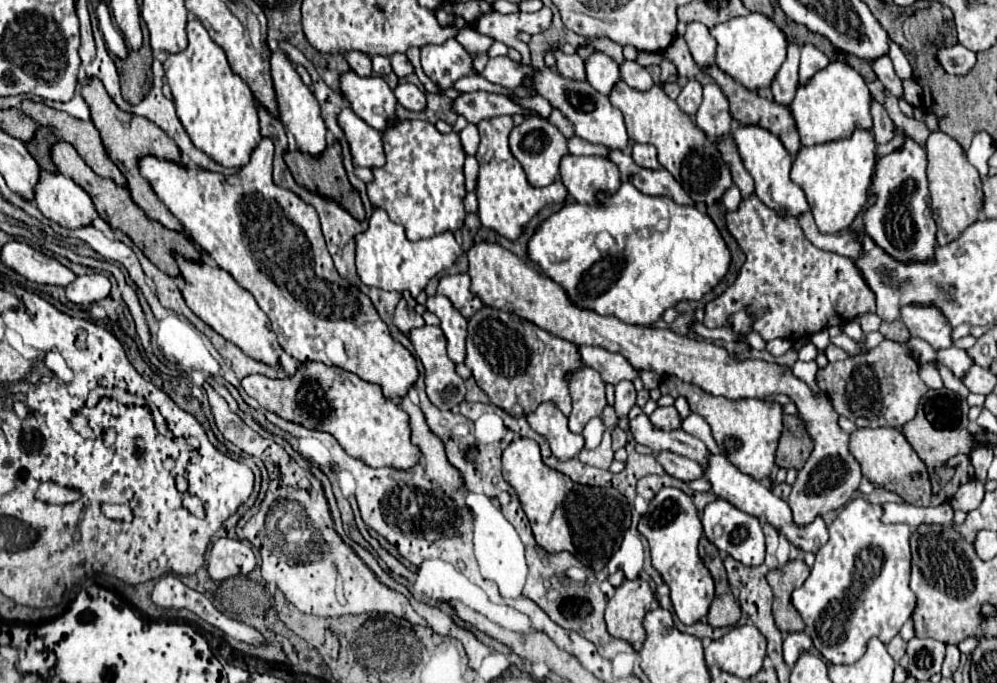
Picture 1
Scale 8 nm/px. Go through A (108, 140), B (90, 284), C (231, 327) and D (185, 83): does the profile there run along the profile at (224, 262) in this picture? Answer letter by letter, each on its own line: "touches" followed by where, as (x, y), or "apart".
A: touches (152, 188)
B: apart
C: touches (254, 298)
D: touches (250, 156)

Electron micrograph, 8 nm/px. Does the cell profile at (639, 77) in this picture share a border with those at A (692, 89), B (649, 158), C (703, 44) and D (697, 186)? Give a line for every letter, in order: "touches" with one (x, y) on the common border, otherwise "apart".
A: apart
B: apart
C: apart
D: touches (636, 88)

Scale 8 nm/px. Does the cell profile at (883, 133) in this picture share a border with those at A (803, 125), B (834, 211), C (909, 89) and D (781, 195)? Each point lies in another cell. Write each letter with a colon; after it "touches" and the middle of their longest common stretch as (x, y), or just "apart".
A: touches (870, 114)
B: touches (873, 137)
C: apart
D: apart

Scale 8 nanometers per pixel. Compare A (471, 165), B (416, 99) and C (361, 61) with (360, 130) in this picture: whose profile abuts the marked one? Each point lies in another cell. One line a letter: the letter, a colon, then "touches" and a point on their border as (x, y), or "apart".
A: apart
B: apart
C: apart

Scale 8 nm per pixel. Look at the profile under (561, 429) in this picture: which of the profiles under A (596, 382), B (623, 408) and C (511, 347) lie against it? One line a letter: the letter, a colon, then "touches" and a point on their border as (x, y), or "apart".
A: touches (569, 428)
B: apart
C: touches (552, 404)

